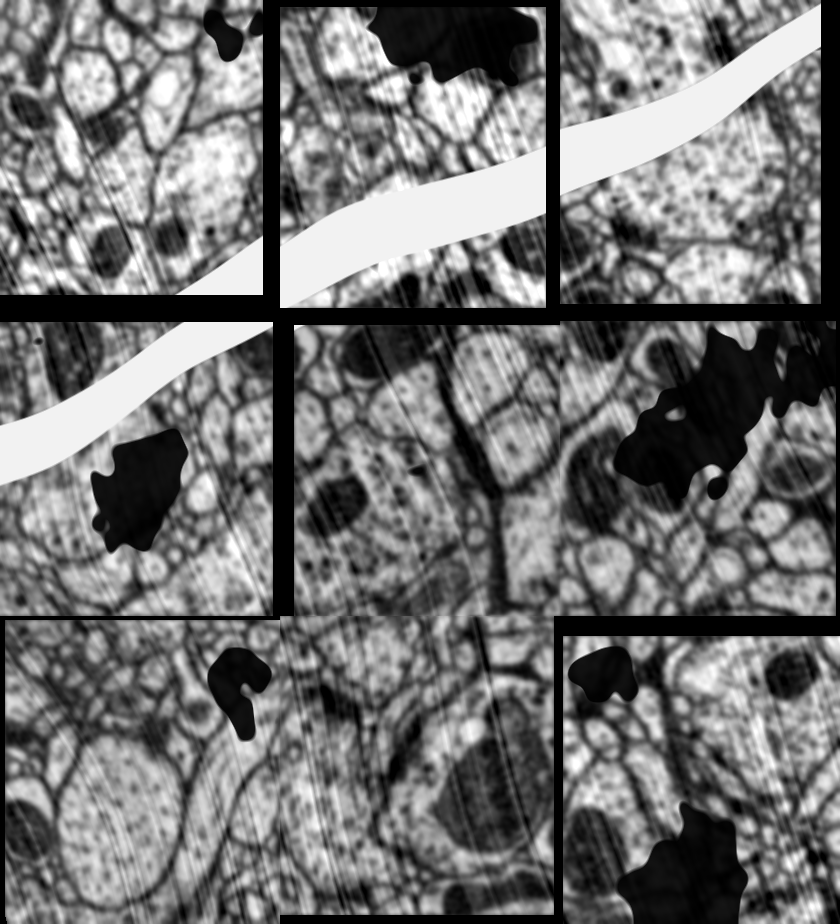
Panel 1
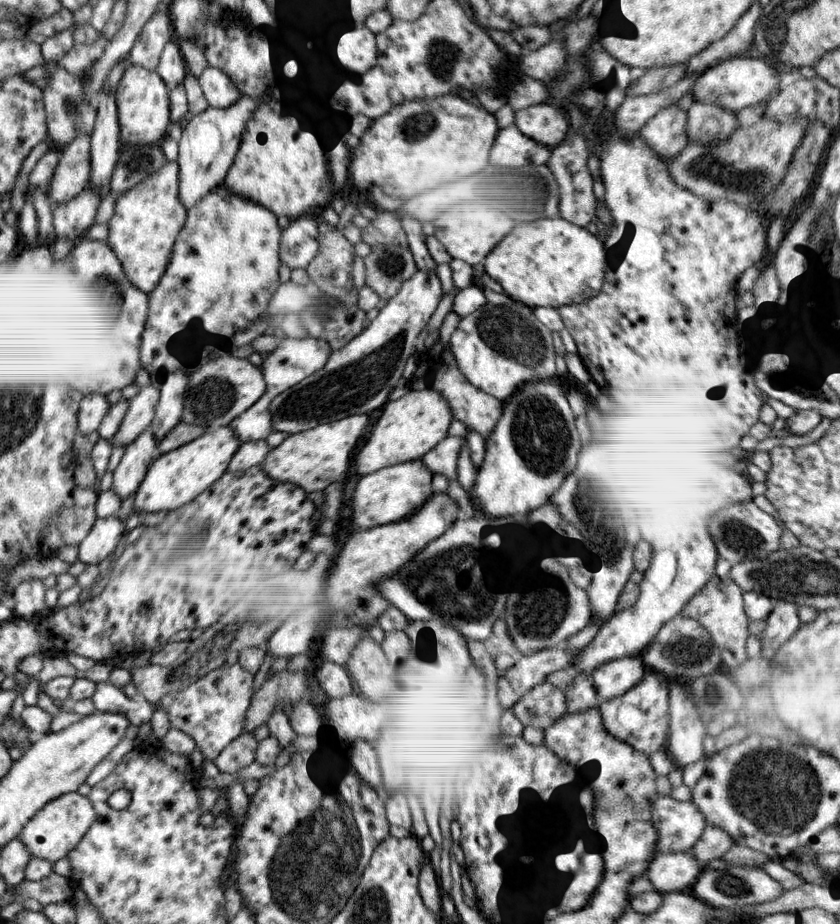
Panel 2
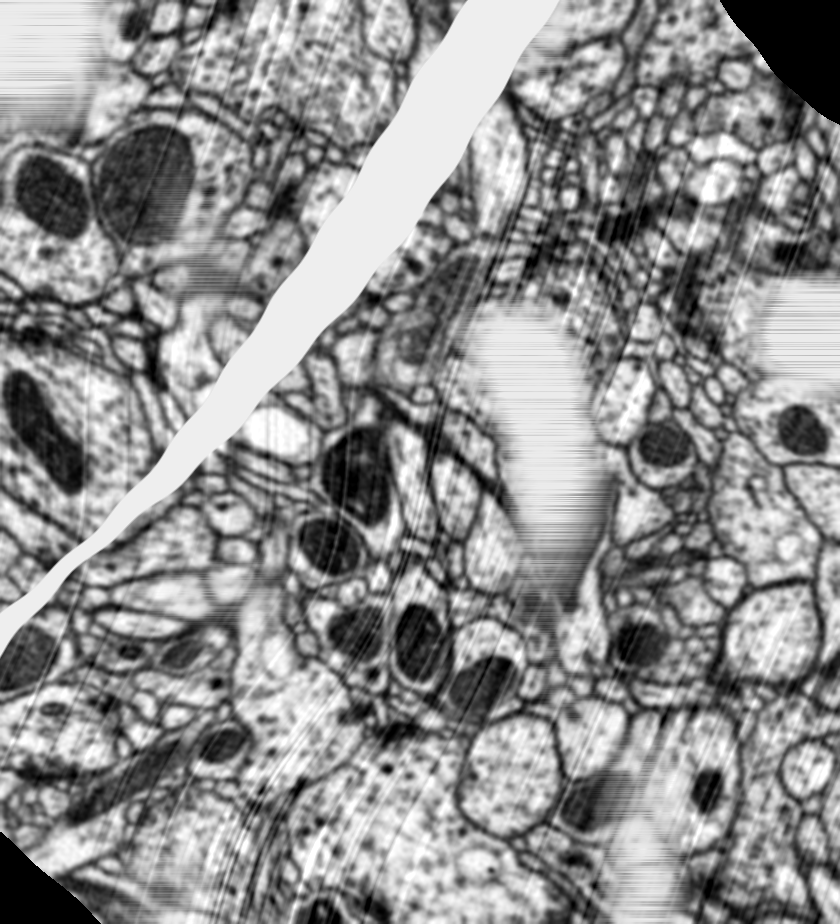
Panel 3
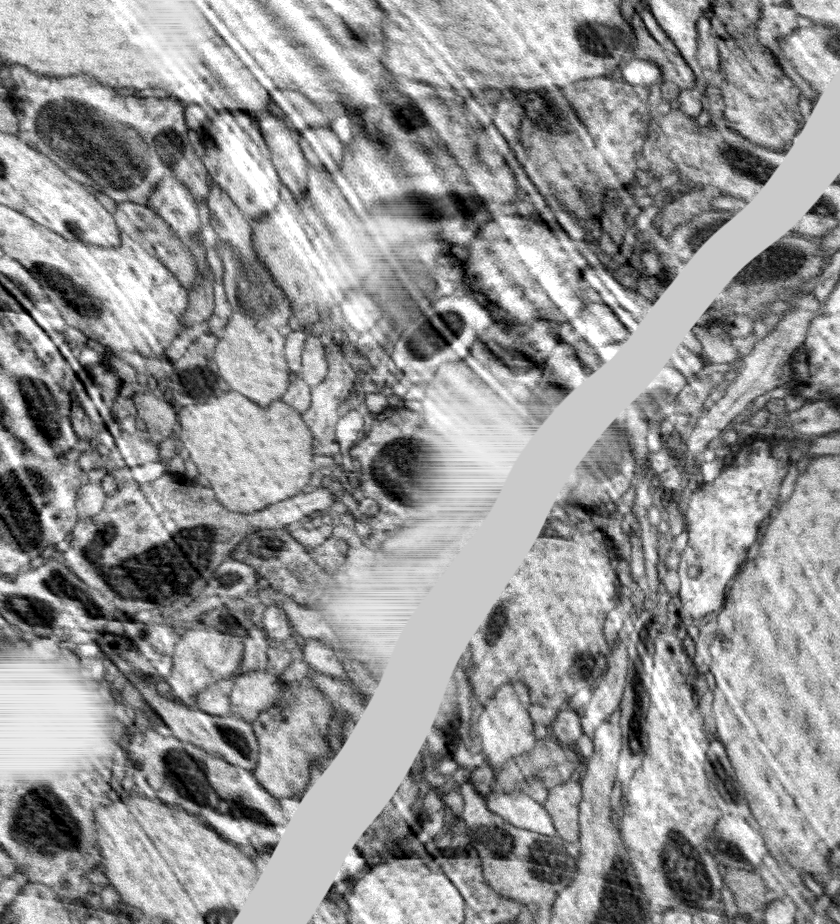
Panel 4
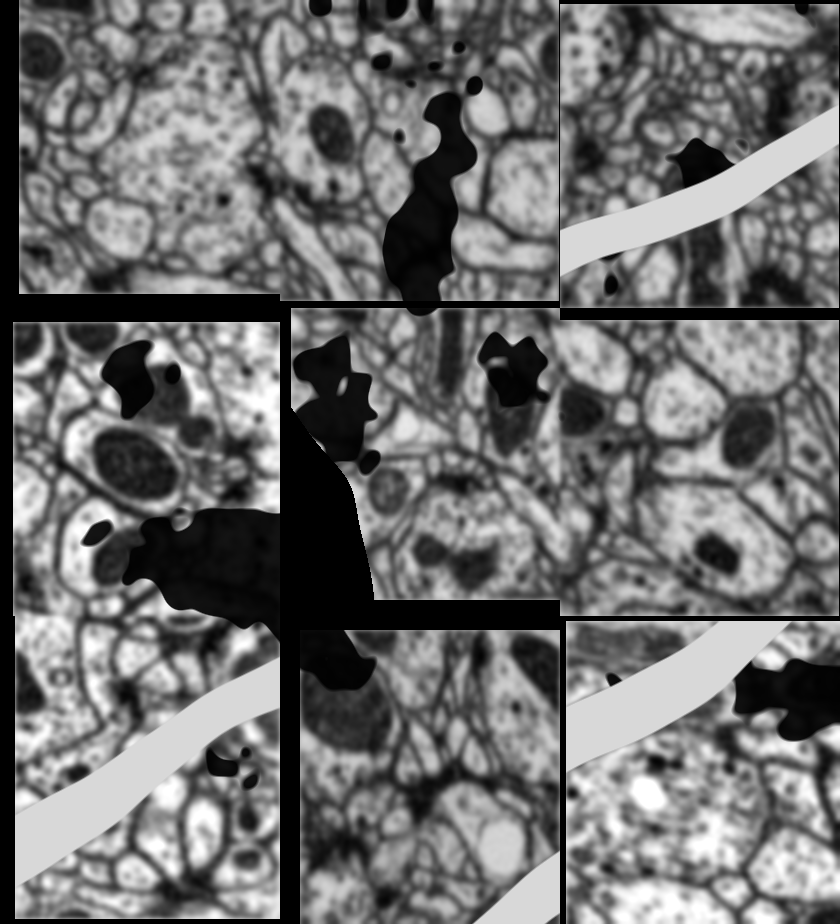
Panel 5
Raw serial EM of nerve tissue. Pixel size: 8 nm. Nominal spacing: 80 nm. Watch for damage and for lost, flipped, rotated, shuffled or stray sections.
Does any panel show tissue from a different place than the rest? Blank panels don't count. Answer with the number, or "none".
4

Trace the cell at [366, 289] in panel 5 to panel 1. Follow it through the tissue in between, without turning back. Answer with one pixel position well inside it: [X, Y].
[40, 174]

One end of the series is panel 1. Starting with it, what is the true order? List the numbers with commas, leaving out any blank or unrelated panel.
1, 2, 3, 5

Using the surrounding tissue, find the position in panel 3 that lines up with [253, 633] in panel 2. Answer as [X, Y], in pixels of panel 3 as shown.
[410, 321]

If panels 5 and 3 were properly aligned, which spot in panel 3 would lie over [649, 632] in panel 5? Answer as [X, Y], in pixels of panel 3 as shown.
[411, 333]

